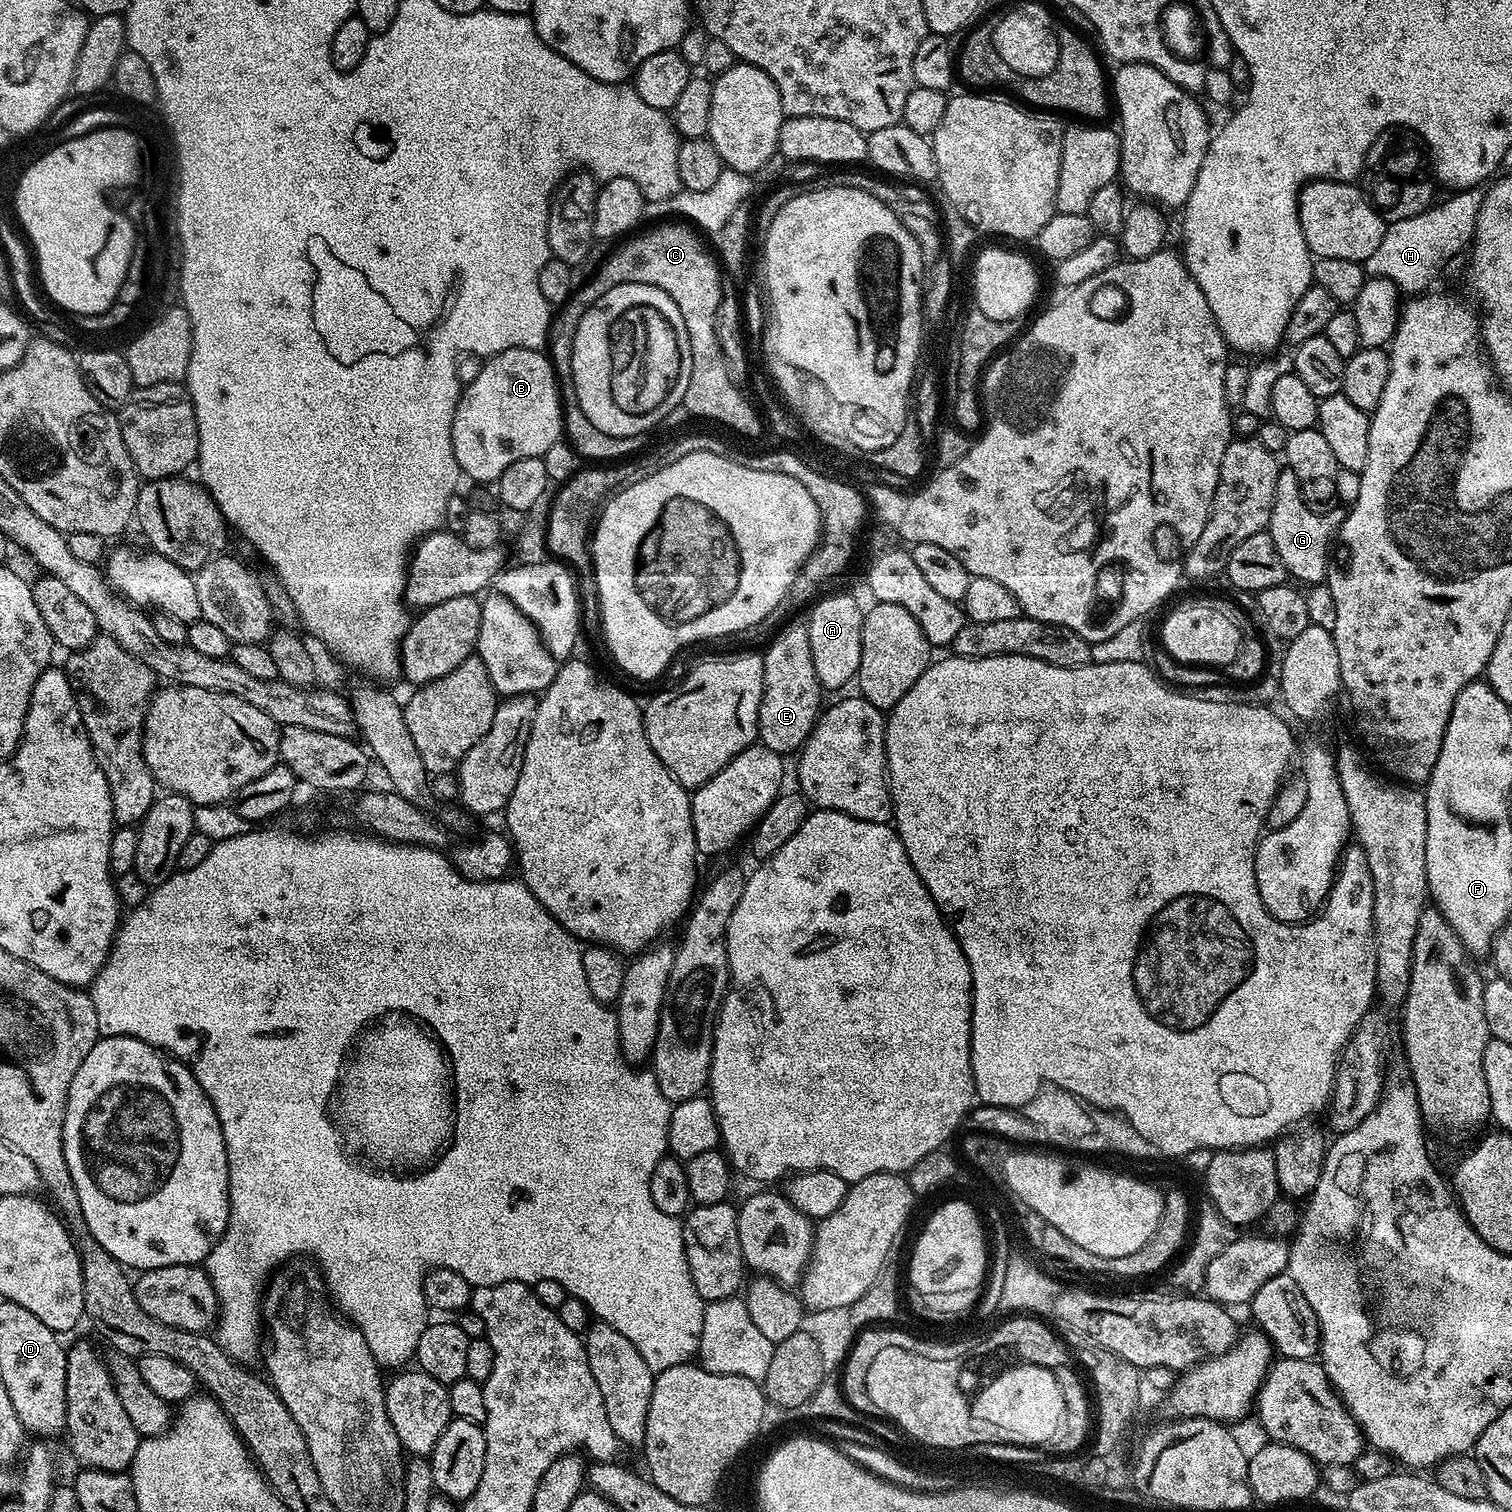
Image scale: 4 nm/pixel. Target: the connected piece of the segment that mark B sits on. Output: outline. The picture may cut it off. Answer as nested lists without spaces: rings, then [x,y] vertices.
[[[511,348],[505,352],[497,352],[494,356],[489,356],[482,363],[478,378],[474,382],[463,385],[460,401],[456,404],[454,410],[454,422],[452,423],[452,445],[454,446],[454,458],[458,462],[461,473],[465,477],[470,478],[472,482],[496,482],[499,480],[503,471],[508,466],[518,462],[522,458],[534,458],[535,456],[543,457],[546,450],[550,450],[550,446],[554,446],[554,442],[562,439],[564,431],[564,413],[560,402],[560,385],[556,382],[556,372],[552,367],[552,361],[543,351],[535,348]]]

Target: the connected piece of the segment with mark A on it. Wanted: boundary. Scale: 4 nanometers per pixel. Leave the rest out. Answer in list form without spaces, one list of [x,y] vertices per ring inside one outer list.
[[[828,596],[820,600],[806,617],[810,634],[810,654],[814,654],[814,670],[825,689],[850,685],[857,679],[862,658],[862,628],[864,612],[852,596]]]

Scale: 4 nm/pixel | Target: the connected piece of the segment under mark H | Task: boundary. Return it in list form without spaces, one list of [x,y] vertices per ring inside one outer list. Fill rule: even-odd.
[[[1476,188],[1456,190],[1449,200],[1433,203],[1422,214],[1414,214],[1414,218],[1402,218],[1398,222],[1388,224],[1382,234],[1382,242],[1378,242],[1378,250],[1363,261],[1365,273],[1381,276],[1400,287],[1404,294],[1423,294],[1433,287],[1432,284],[1440,276],[1440,271],[1459,254],[1471,245],[1472,237],[1476,235],[1476,216],[1480,213],[1481,193]]]

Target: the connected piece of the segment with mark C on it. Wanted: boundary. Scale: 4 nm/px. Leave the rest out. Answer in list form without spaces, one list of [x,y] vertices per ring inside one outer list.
[[[687,223],[657,224],[660,224],[657,228],[637,231],[621,239],[592,276],[573,291],[568,301],[559,305],[558,312],[562,315],[580,312],[580,308],[589,308],[594,302],[598,302],[598,298],[602,298],[606,290],[614,290],[614,286],[623,284],[658,286],[658,290],[666,290],[666,294],[674,298],[674,306],[678,306],[682,322],[686,322],[686,334],[690,334],[690,386],[686,386],[683,411],[688,416],[701,416],[717,425],[728,420],[725,429],[736,424],[733,433],[738,428],[744,428],[744,438],[754,438],[760,432],[760,412],[756,406],[748,408],[748,404],[740,398],[740,386],[730,380],[728,360],[724,356],[717,332],[717,317],[721,313],[721,300],[726,293],[726,288],[720,285],[721,265],[716,265],[717,257],[710,251],[709,245],[704,245],[699,240],[701,237]]]

